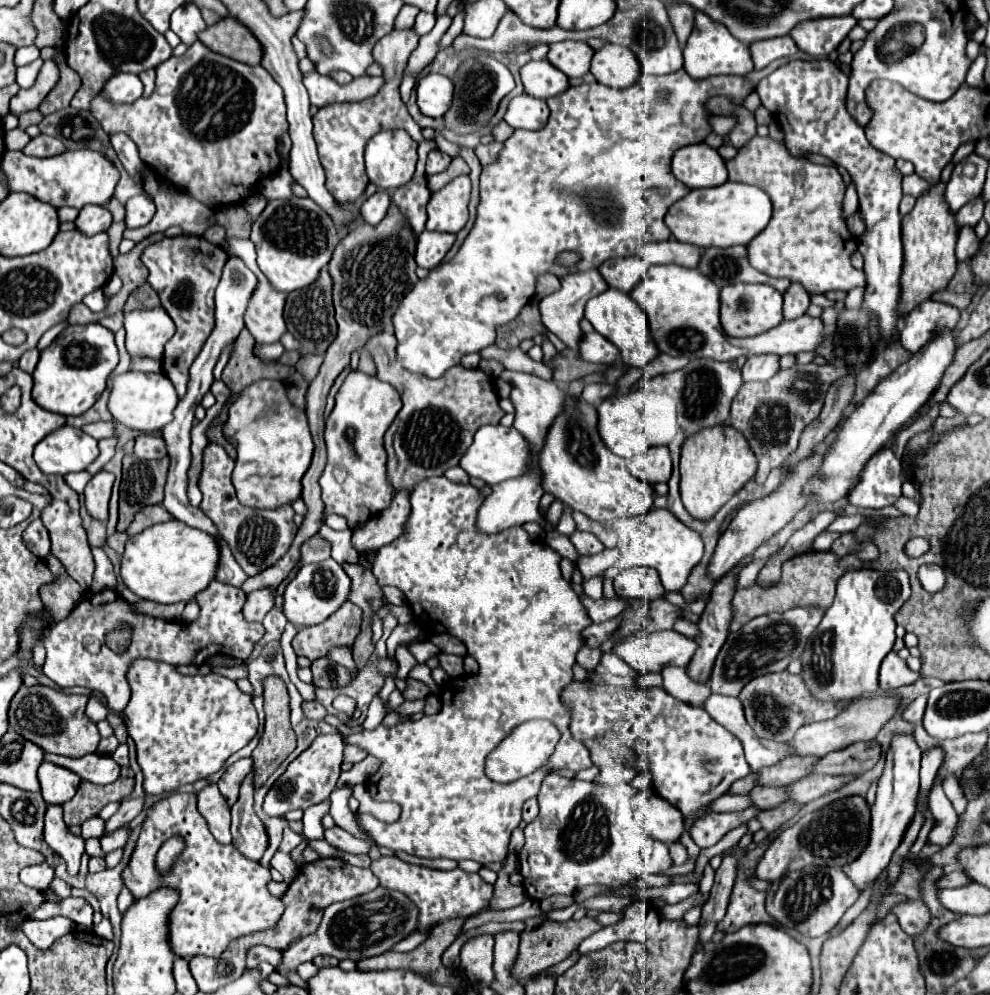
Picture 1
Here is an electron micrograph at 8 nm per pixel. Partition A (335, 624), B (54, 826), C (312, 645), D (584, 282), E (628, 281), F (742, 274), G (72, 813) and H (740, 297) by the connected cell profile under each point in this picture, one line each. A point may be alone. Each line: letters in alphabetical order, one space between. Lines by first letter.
A C
B
D
E
F
G
H

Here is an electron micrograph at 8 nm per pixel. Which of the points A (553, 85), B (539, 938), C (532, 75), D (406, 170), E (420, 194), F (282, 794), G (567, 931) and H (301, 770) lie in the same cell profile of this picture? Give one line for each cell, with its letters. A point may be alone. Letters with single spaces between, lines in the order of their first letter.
A C
B G
D
E
F H

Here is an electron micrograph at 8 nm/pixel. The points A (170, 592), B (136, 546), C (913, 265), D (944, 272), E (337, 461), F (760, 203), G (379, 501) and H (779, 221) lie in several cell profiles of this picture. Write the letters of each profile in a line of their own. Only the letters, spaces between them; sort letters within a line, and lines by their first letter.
A B
C D
E G
F
H

